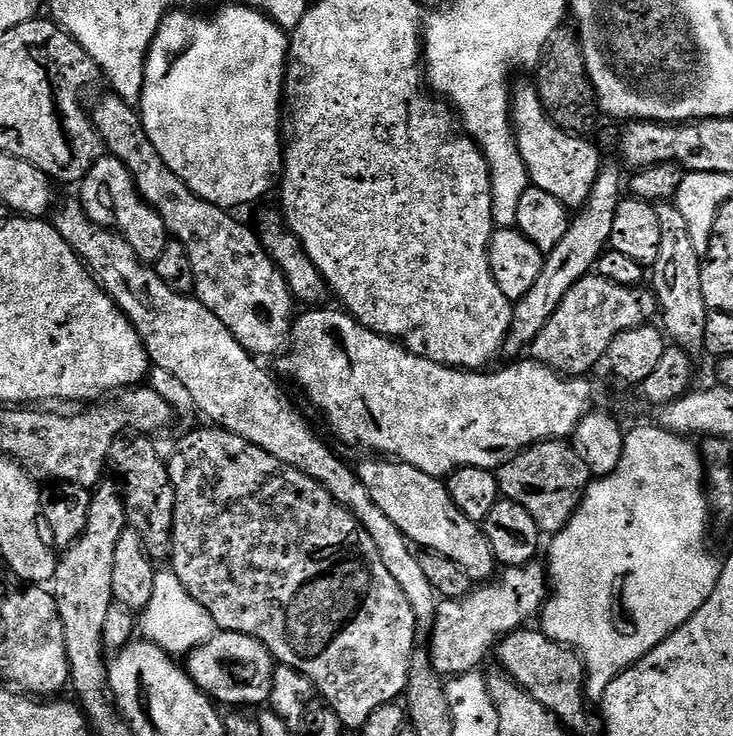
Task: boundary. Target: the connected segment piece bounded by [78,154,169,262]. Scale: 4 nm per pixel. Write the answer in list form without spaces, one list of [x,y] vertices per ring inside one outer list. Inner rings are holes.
[[[111,154],[101,155],[99,160],[84,176],[78,185],[78,199],[84,205],[86,214],[95,224],[111,228],[126,238],[126,242],[136,252],[136,257],[145,262],[155,262],[160,253],[162,242],[169,239],[166,226],[160,215],[147,204],[136,188],[132,171],[118,157]]]

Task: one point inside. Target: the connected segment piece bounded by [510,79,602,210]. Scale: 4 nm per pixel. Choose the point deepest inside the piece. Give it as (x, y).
(566, 166)

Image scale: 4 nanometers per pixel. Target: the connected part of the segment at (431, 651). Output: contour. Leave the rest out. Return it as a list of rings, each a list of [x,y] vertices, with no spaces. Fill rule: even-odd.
[[[540,562],[528,563],[520,567],[505,567],[499,573],[495,582],[484,582],[473,587],[472,591],[464,597],[463,601],[441,599],[438,606],[438,614],[433,622],[430,635],[432,641],[426,644],[429,660],[433,669],[440,677],[451,678],[461,676],[467,672],[477,671],[484,659],[489,659],[493,648],[500,643],[501,639],[509,636],[517,628],[523,628],[531,618],[539,617],[545,600],[550,595],[550,581],[545,565]]]

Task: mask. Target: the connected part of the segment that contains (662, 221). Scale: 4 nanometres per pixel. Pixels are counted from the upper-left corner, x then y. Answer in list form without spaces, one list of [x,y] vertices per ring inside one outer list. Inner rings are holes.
[[[661,202],[655,205],[655,210],[658,214],[659,245],[658,258],[650,266],[650,288],[656,297],[659,319],[664,319],[662,328],[667,339],[696,358],[704,352],[706,318],[710,311],[702,298],[702,257],[698,250],[694,250],[682,210],[678,210],[672,202]]]

